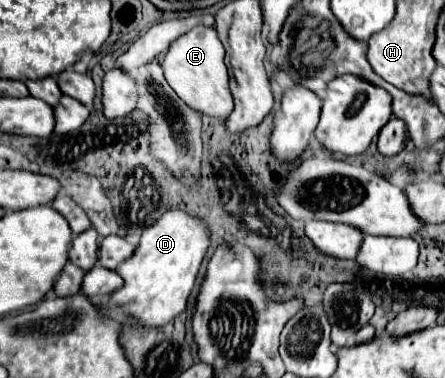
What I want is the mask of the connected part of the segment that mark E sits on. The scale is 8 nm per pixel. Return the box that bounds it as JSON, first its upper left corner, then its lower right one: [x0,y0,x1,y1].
[162,26,232,118]

